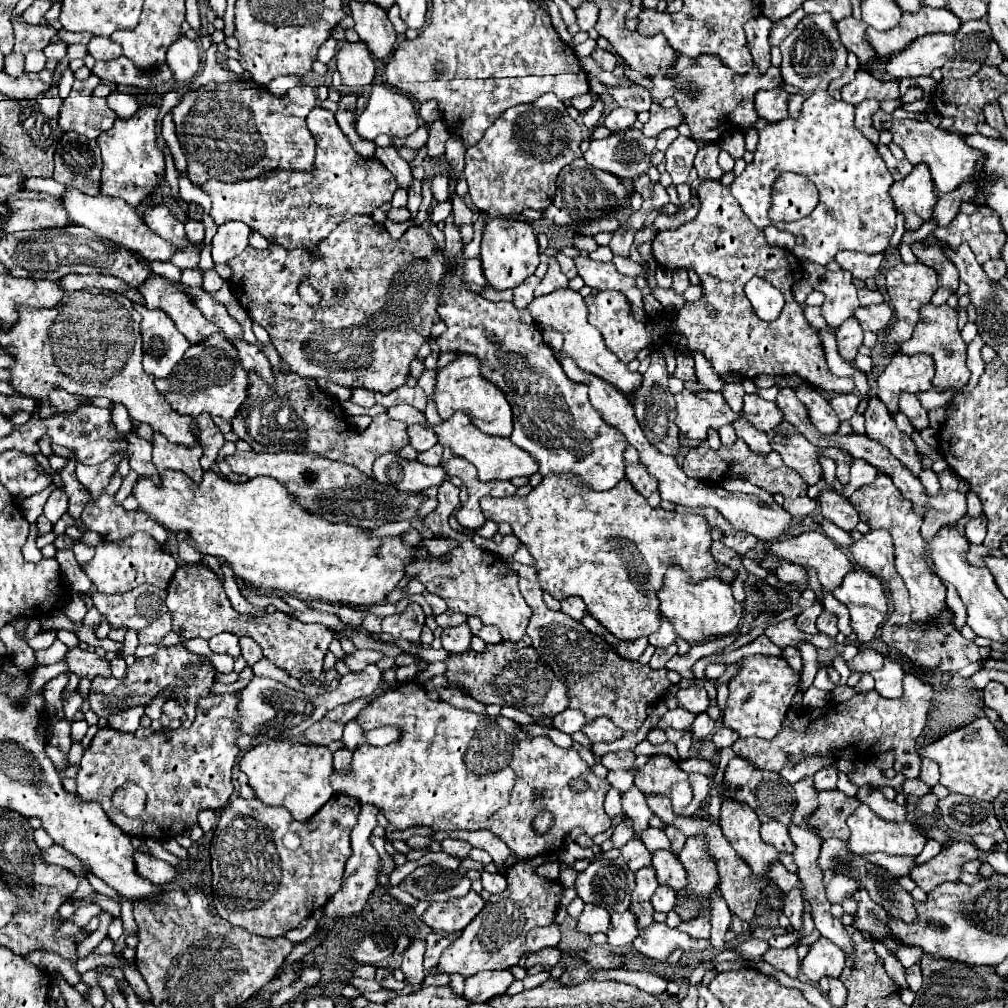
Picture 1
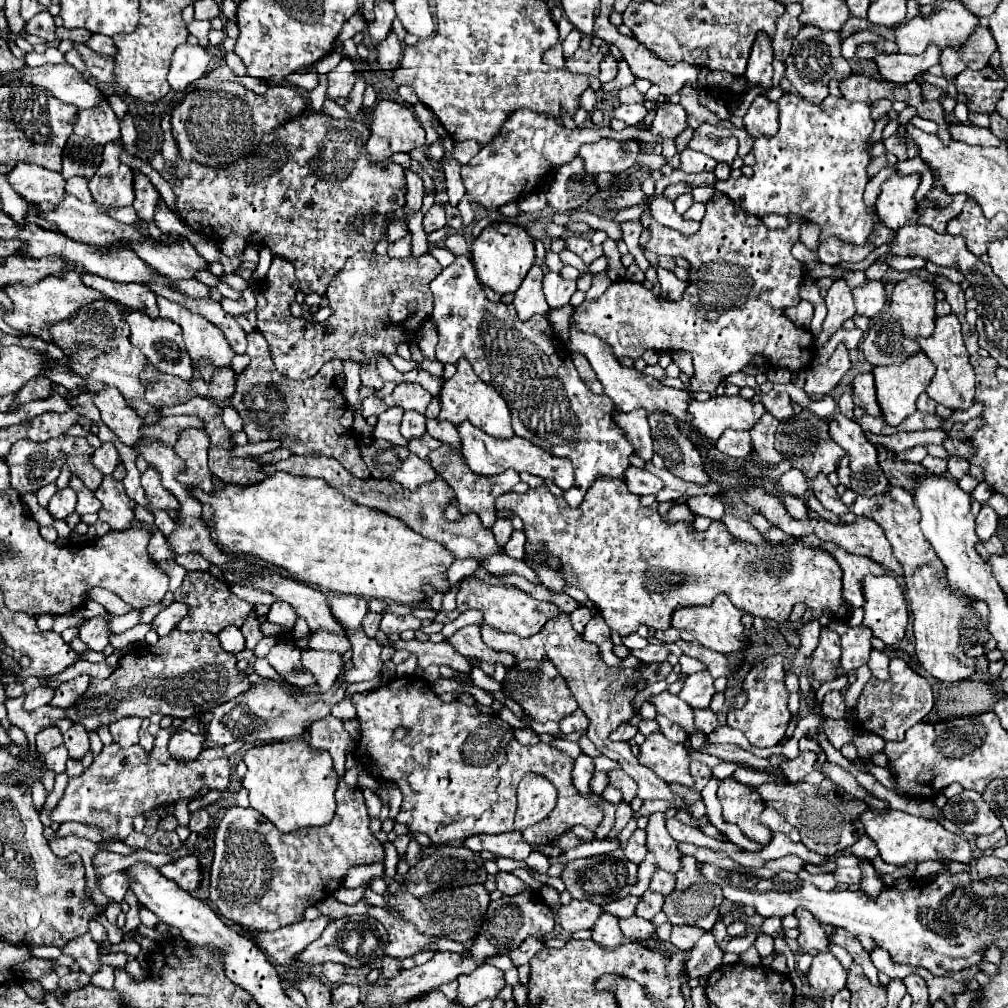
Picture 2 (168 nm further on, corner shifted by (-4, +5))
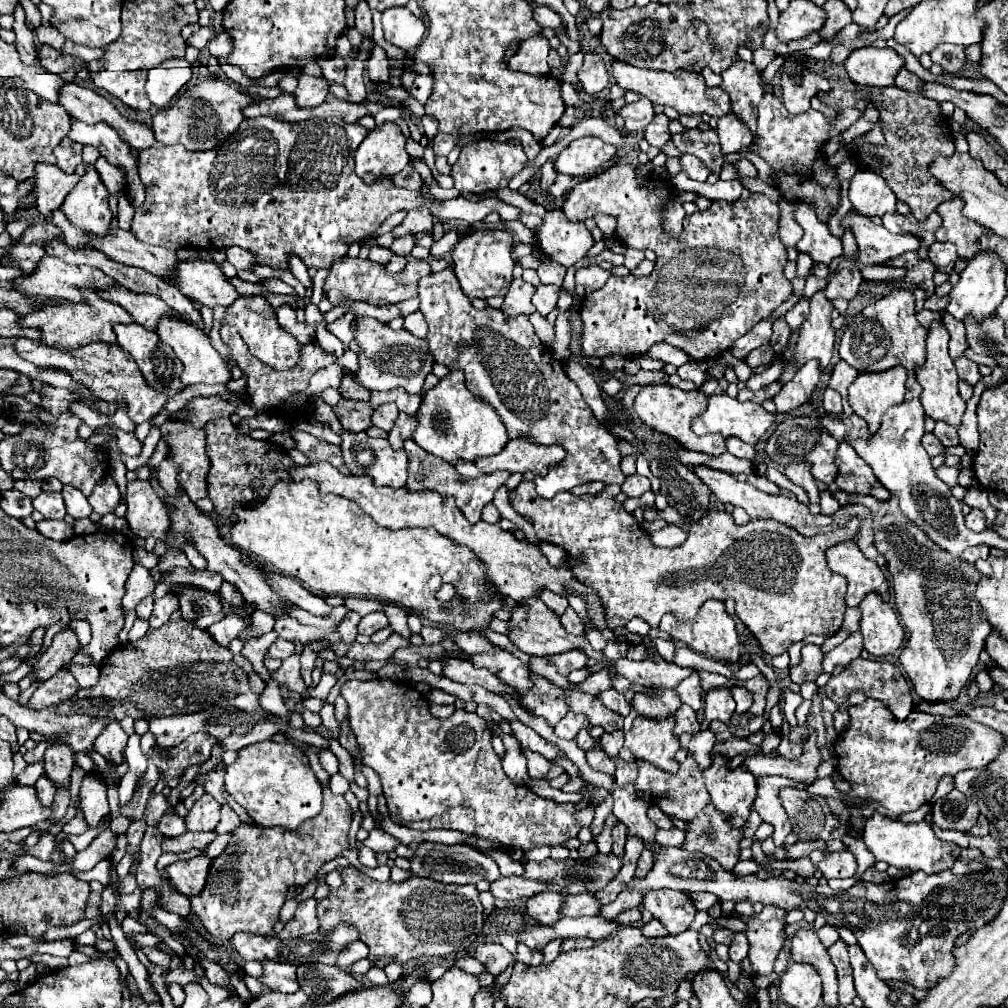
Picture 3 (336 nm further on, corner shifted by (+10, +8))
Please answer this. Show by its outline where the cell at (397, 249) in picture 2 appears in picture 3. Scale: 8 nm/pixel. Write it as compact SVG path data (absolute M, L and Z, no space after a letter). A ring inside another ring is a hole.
M375 245L375 247L371 247L371 251L369 251L369 259L371 259L371 261L389 263L391 257L393 257L393 251L391 251L389 247L379 247L379 245Z

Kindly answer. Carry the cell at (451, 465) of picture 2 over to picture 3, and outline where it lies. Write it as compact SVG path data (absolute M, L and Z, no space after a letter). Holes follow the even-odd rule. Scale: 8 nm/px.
M407 439L405 441L405 453L409 457L409 489L417 491L417 489L433 489L437 493L443 495L451 495L457 503L457 507L461 509L461 513L471 521L471 523L477 523L481 519L481 509L493 499L493 493L505 485L507 477L509 477L509 471L495 471L495 473L489 473L489 475L481 475L477 479L465 479L461 477L451 463L443 461L441 457L421 449L417 443L413 443L413 439Z

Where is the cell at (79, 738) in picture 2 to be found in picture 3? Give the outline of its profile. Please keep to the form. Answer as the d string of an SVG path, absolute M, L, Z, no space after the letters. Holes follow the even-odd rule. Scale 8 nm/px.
M53 743L45 751L45 773L53 783L69 787L69 773L73 767L73 749L65 743Z

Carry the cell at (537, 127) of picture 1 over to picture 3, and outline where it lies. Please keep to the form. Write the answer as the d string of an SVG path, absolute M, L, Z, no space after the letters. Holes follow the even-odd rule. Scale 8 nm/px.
M471 141L463 145L457 163L451 167L451 177L455 181L455 189L463 193L503 189L517 173L523 171L525 163L527 163L527 155L523 151L523 145L509 145L497 141Z

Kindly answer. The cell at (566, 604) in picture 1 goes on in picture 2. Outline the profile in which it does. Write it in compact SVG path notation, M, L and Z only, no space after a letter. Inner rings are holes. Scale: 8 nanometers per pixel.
M577 608L575 612L571 612L569 614L571 616L571 624L573 624L573 628L575 628L575 632L579 632L579 634L583 634L583 630L585 630L585 624L591 620L591 610L589 608Z

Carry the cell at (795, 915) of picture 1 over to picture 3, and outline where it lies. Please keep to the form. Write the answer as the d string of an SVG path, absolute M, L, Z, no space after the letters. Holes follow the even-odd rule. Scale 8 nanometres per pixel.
M799 929L791 937L791 957L793 961L811 963L823 979L823 1001L829 1007L837 1005L837 977L835 977L835 965L825 949L825 945L819 941L817 933L811 929Z

